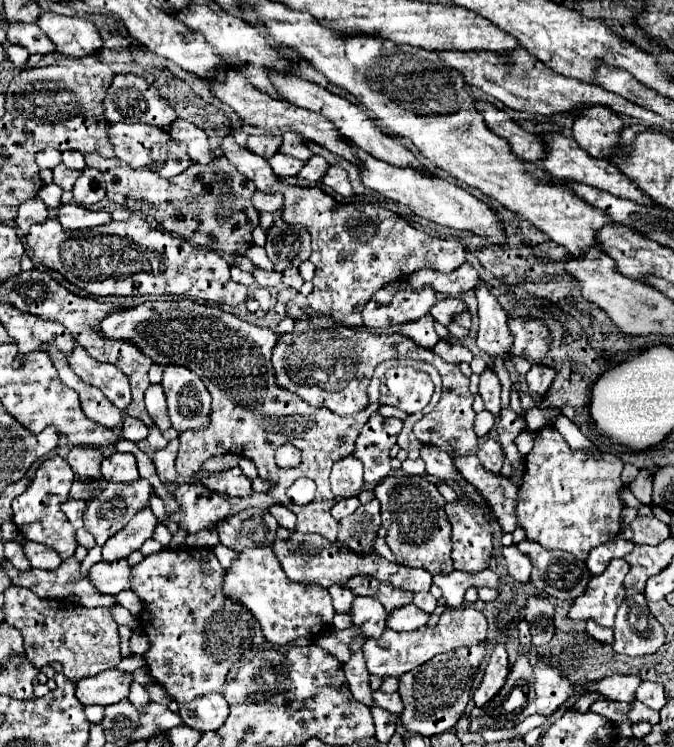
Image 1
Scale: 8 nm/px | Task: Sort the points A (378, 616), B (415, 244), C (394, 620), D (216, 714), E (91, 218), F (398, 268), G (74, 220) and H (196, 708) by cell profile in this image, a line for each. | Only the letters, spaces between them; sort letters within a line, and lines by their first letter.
A
B F
C
D H
E G

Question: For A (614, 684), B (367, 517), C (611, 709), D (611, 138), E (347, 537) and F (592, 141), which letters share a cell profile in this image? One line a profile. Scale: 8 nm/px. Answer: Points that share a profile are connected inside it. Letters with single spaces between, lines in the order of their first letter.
A
B E
C
D F

